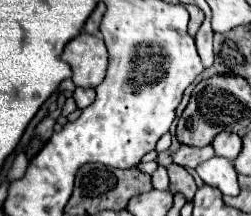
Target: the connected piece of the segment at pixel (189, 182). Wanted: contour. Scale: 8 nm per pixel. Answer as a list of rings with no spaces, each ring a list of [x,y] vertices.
[[[168,164],[168,176],[170,176],[170,192],[182,192],[186,200],[194,198],[196,184],[194,178],[186,172],[186,168],[178,164]]]

